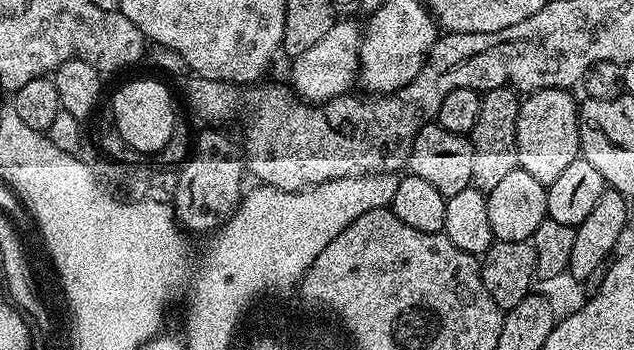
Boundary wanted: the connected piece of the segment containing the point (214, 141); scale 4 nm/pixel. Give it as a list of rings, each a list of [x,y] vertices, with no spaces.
[[[205,129],[193,147],[193,156],[177,175],[175,214],[178,224],[186,232],[205,236],[216,232],[241,204],[241,178],[246,178],[247,168],[238,140],[236,143],[225,131],[228,130]]]

